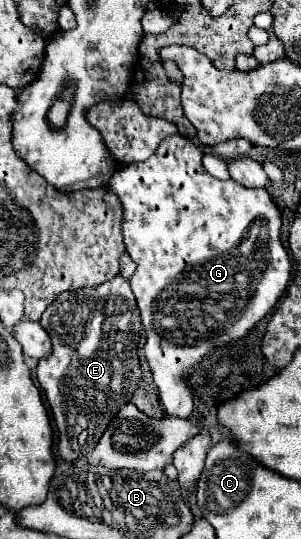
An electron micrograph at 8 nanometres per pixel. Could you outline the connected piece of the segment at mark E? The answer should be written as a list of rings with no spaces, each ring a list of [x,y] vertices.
[[[121,275],[97,287],[83,287],[79,291],[61,293],[41,315],[41,327],[47,331],[53,343],[49,357],[41,359],[37,365],[37,381],[43,387],[55,425],[59,433],[59,455],[65,461],[77,461],[81,455],[91,451],[101,439],[105,427],[115,417],[115,413],[131,401],[131,395],[139,387],[141,367],[139,367],[139,337],[141,337],[141,317],[137,311],[135,295],[129,281]]]

